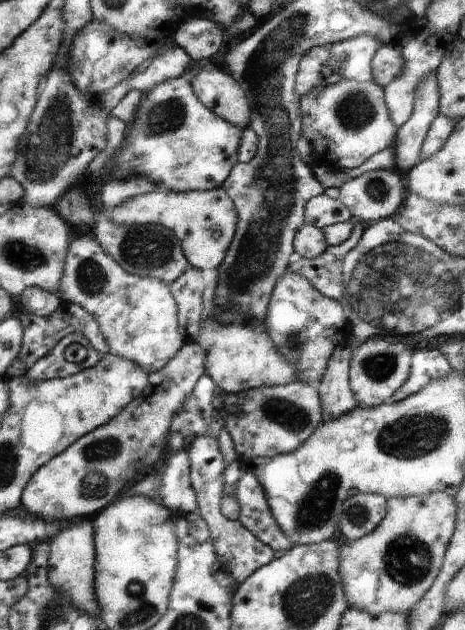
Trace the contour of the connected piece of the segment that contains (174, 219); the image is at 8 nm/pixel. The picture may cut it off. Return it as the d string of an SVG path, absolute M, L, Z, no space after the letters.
M158 187L151 193L123 200L119 207L106 212L120 226L160 225L177 235L189 266L202 270L218 269L236 236L237 209L222 187L197 191L168 191Z

